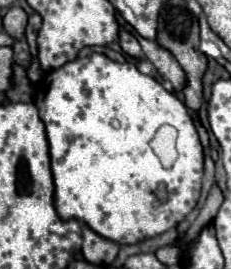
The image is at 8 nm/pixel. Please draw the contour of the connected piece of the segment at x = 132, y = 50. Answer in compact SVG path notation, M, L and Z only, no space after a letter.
M121 29L119 33L121 33L121 35L119 35L119 45L121 45L123 53L129 55L129 57L133 57L133 59L141 59L143 53L141 53L141 47L139 47L137 39L135 39L131 33L123 31L123 29Z

